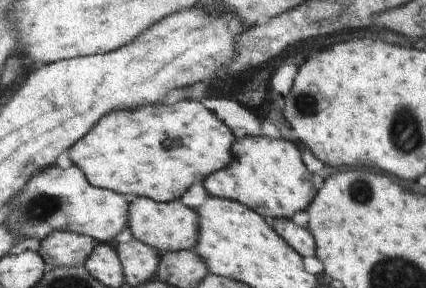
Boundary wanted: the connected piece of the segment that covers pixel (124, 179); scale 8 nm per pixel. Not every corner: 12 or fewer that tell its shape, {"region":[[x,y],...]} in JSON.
{"region":[[202,102],[118,109],[68,149],[90,185],[156,202],[232,163]]}

